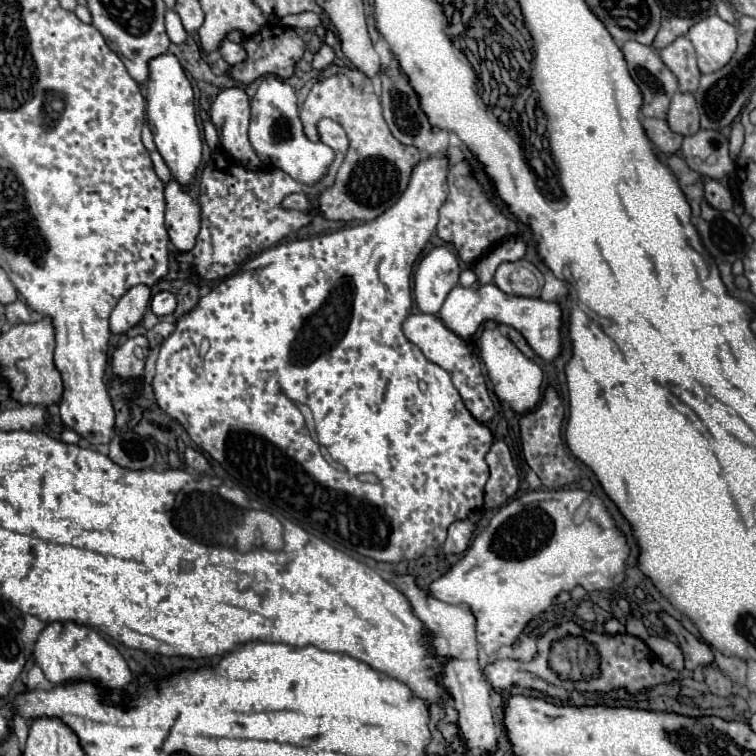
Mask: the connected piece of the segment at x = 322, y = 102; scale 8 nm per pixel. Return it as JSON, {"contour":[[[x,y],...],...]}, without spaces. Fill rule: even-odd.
{"contour":[[[343,73],[317,81],[303,107],[303,125],[315,125],[321,117],[341,123],[349,137],[349,153],[337,171],[335,183],[319,193],[319,213],[329,221],[373,221],[385,213],[407,189],[413,167],[419,163],[421,153],[415,147],[405,147],[395,141],[381,115],[381,103],[373,93],[369,81],[353,85]]]}

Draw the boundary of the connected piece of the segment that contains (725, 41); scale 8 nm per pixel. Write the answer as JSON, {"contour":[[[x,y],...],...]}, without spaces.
{"contour":[[[719,15],[705,17],[689,29],[689,39],[697,51],[701,73],[713,73],[725,67],[737,49],[737,29],[725,23]]]}

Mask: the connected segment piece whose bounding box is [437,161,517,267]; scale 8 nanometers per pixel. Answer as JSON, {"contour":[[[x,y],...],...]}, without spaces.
{"contour":[[[461,161],[461,163],[457,163],[455,167],[449,169],[447,183],[449,183],[449,195],[447,195],[447,201],[443,203],[443,207],[439,211],[437,235],[439,235],[441,241],[449,243],[457,251],[459,259],[465,265],[471,267],[493,245],[497,245],[499,241],[503,241],[507,237],[517,235],[517,221],[497,209],[497,205],[483,191],[483,187],[479,185],[479,181],[471,173],[471,167],[465,161]]]}

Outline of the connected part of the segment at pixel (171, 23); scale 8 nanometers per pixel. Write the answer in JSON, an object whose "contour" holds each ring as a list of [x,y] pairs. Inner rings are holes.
{"contour":[[[167,11],[167,15],[165,15],[165,27],[167,27],[167,35],[169,35],[169,39],[173,43],[183,43],[185,41],[187,33],[185,33],[185,29],[181,25],[181,19],[179,19],[179,15],[175,11]]]}

